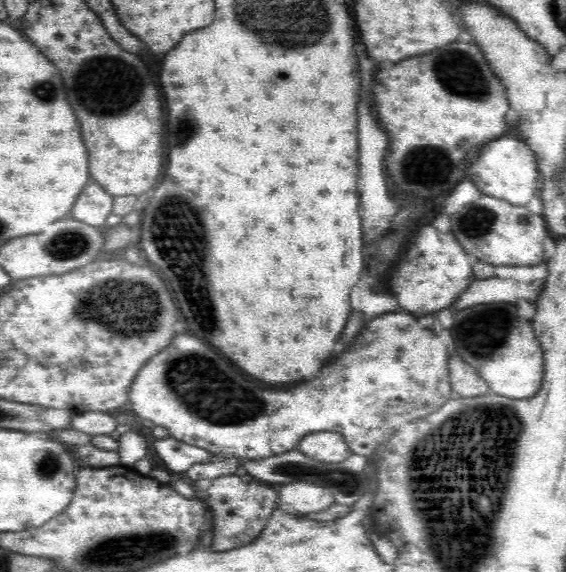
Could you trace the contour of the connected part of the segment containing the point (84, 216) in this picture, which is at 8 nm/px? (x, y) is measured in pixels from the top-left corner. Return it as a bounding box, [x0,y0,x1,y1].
[70,179,113,227]

